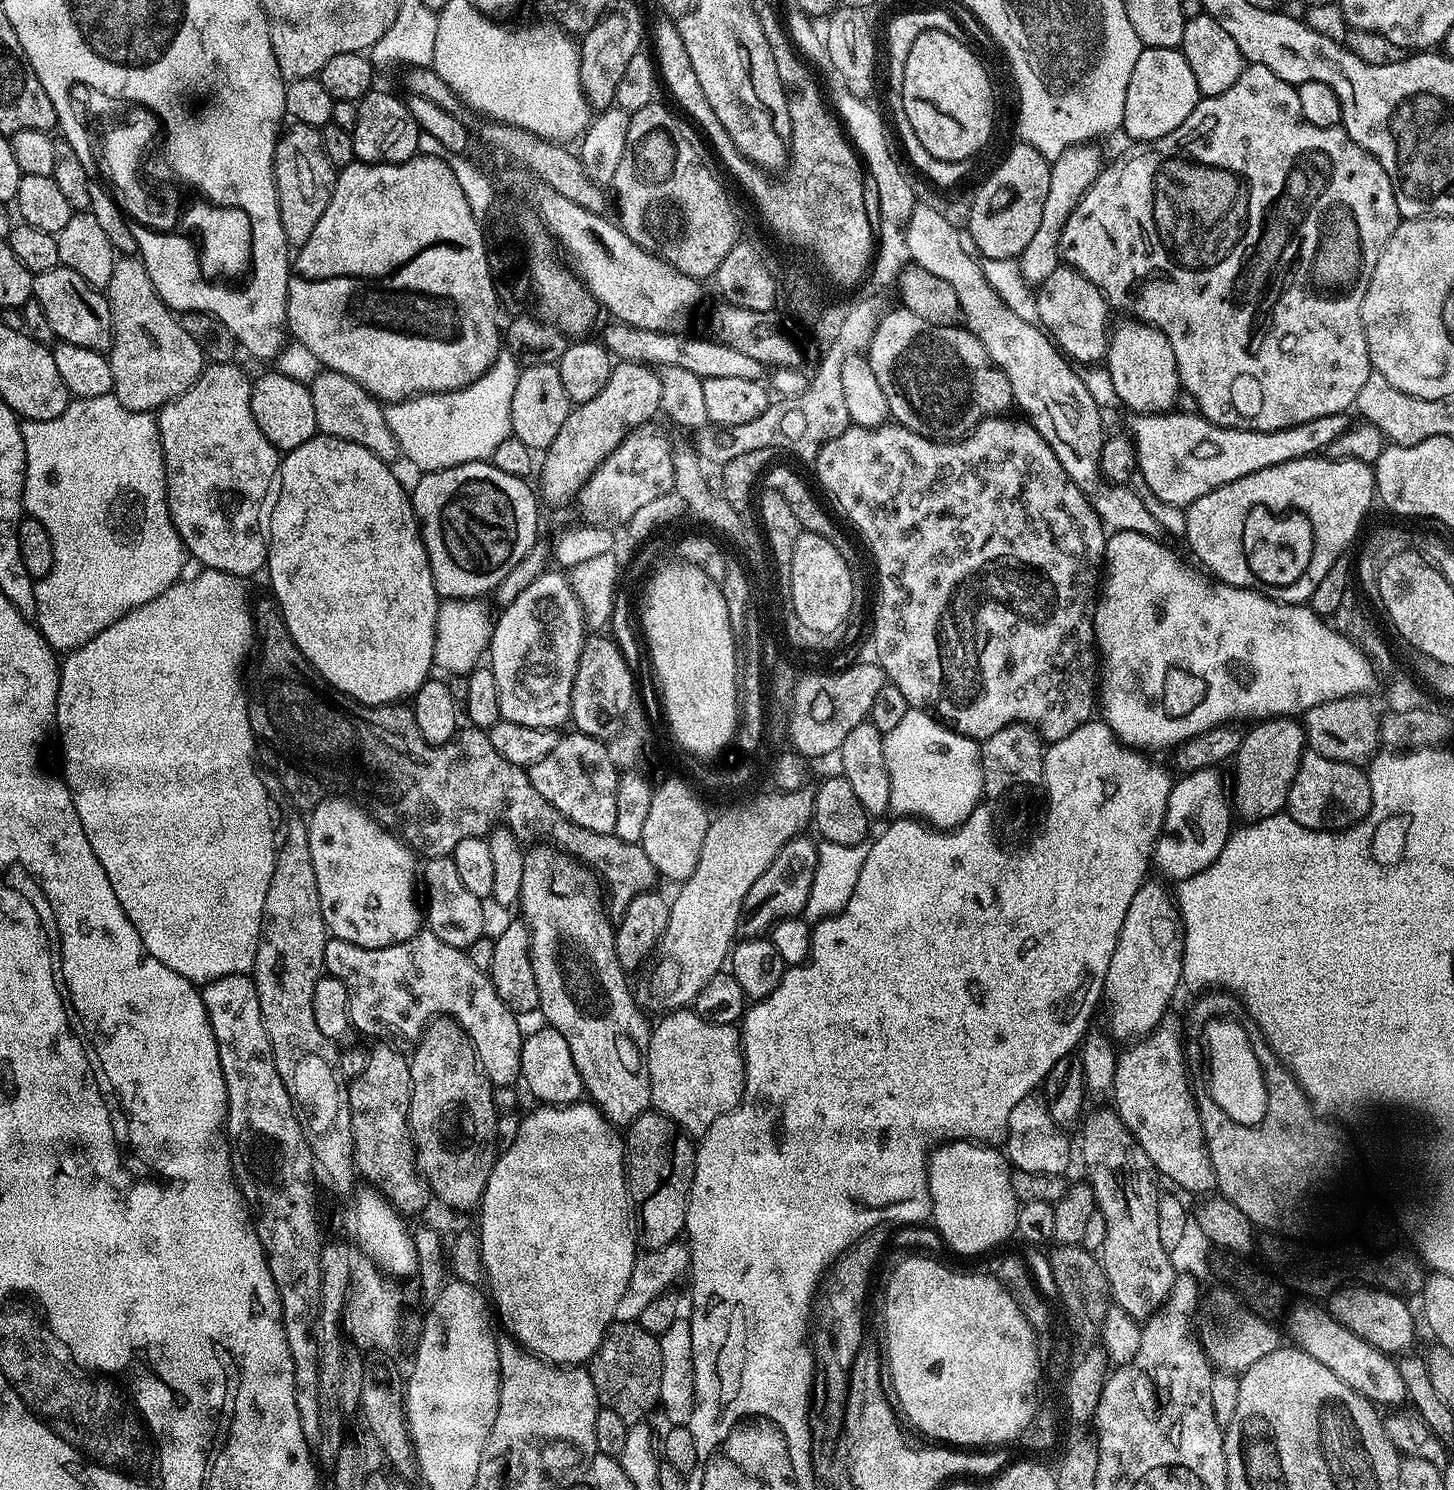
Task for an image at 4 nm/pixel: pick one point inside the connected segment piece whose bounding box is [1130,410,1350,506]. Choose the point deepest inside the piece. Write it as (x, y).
(1180, 457)

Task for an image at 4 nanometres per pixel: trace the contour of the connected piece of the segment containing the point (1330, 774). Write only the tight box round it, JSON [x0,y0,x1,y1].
[1286,750,1371,832]

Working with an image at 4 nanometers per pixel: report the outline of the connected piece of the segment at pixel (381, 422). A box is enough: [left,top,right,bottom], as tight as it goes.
[310,370,398,462]

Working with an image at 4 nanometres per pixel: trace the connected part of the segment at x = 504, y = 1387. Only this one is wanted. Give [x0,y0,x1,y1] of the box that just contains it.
[482,1339,602,1460]

